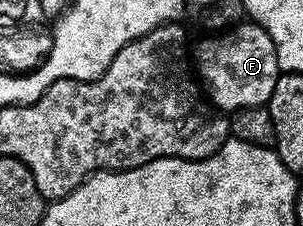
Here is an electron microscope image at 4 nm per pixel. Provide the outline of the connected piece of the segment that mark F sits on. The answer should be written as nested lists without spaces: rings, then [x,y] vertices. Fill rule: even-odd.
[[[243,22],[221,34],[202,39],[206,40],[198,44],[196,72],[215,108],[256,108],[269,101],[280,69],[272,38],[268,38],[259,24]]]

